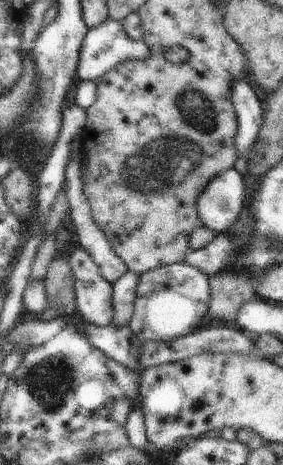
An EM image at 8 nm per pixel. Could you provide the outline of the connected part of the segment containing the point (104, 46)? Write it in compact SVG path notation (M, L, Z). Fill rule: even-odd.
M108 18L100 26L90 29L84 37L76 70L76 74L79 75L78 82L83 80L94 81L111 68L114 68L118 63L124 61L143 61L150 55L150 47L143 40L135 41L127 37L122 21Z

